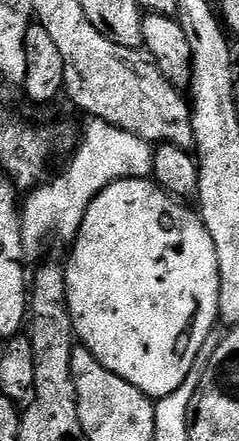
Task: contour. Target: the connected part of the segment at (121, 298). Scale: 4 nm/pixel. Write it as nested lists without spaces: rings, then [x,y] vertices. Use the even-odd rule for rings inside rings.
[[[122,179],[110,187],[106,187],[90,203],[86,211],[86,219],[82,219],[80,234],[77,235],[71,246],[72,258],[66,261],[64,274],[66,275],[66,291],[68,292],[68,306],[72,322],[76,328],[76,335],[81,346],[90,350],[114,375],[121,376],[128,383],[144,392],[151,399],[169,397],[190,375],[190,367],[194,367],[194,359],[198,359],[198,351],[209,344],[208,336],[212,328],[218,325],[220,312],[218,311],[218,295],[220,294],[220,267],[218,265],[218,251],[214,249],[214,239],[204,225],[204,221],[195,208],[183,200],[171,197],[164,189],[160,188],[152,179]]]

